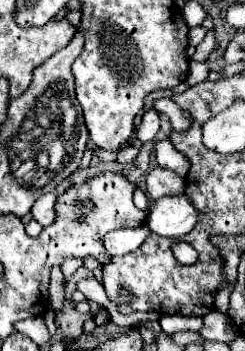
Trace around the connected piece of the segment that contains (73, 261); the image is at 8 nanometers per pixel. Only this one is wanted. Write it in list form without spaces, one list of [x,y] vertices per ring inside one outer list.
[[[68,257],[62,266],[60,267],[63,275],[64,275],[64,289],[66,289],[66,286],[68,284],[68,281],[70,281],[76,270],[78,270],[83,265],[83,261],[81,259]]]

